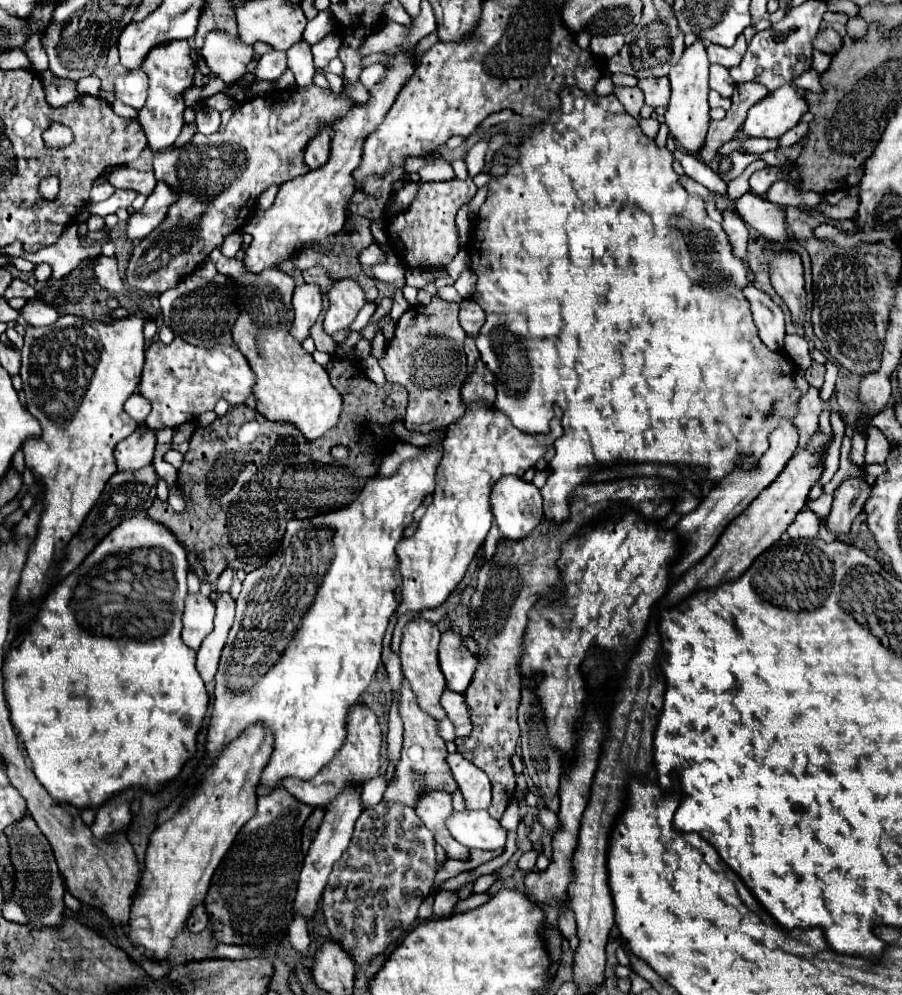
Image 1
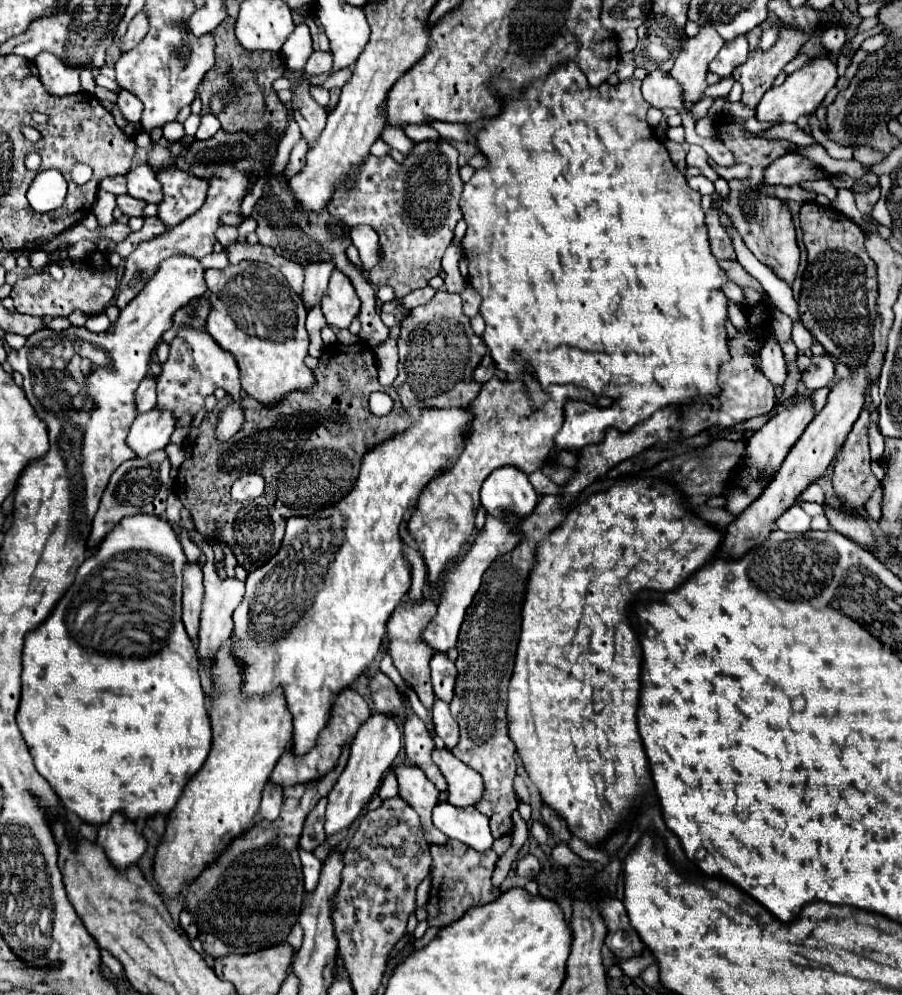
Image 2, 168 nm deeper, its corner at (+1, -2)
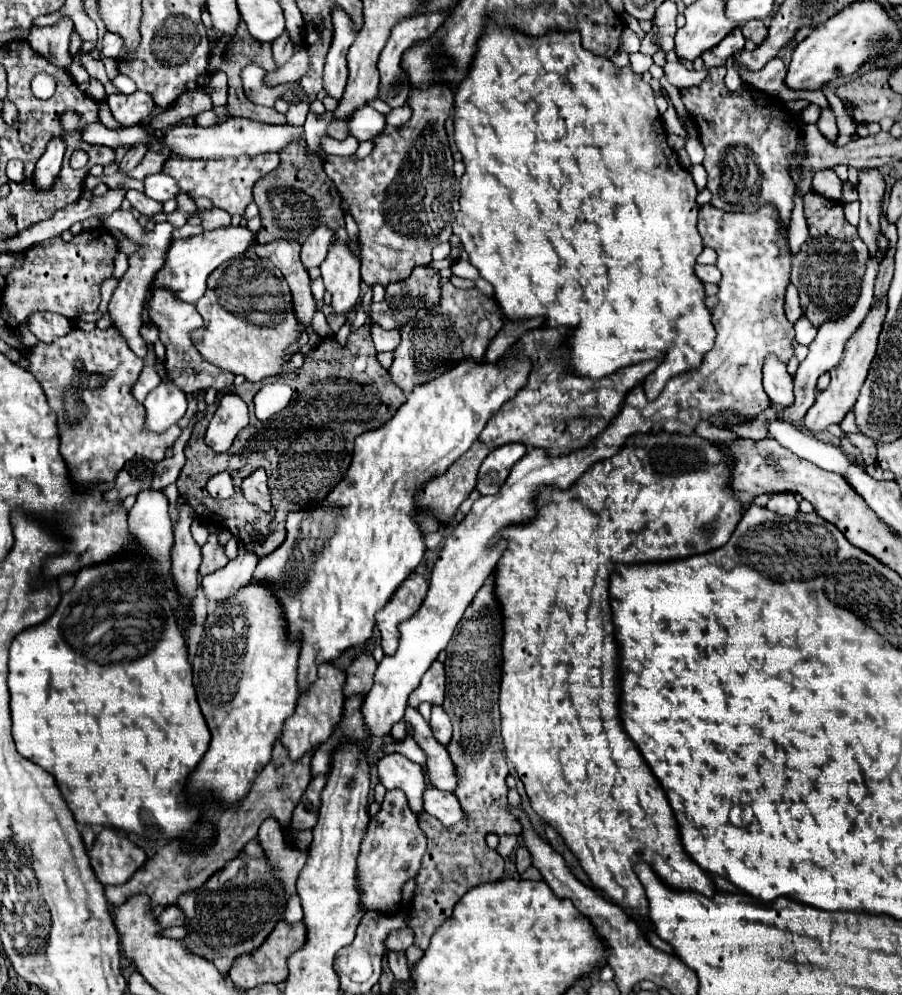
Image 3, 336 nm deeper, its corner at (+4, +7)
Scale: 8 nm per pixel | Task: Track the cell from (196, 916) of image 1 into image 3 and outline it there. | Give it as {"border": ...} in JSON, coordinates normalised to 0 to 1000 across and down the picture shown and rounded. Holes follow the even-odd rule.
{"border":[[[191,909],[191,911],[182,913],[182,917],[177,919],[175,927],[180,931],[184,931],[184,933],[188,933],[188,931],[204,931],[206,929],[206,921],[204,921],[204,917],[195,909]]]}

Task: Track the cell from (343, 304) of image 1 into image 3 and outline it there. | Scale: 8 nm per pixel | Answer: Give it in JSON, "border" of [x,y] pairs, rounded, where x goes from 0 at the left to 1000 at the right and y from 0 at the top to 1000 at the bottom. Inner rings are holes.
{"border":[[[370,241],[355,271],[359,289],[368,295],[370,316],[392,310],[399,297],[399,261],[386,251],[386,243]]]}

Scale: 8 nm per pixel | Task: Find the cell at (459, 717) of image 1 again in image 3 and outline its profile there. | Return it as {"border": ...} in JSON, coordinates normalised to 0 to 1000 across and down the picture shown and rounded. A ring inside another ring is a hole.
{"border":[[[479,710],[479,722],[477,722],[477,730],[479,730],[479,736],[481,736],[481,742],[497,750],[499,742],[501,742],[501,726],[497,722],[497,718],[492,716],[490,710]]]}

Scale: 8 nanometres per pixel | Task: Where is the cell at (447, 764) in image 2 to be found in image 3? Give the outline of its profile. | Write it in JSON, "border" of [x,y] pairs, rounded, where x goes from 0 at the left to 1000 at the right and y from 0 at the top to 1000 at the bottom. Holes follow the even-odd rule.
{"border":[[[450,712],[448,724],[457,728],[457,732],[459,732],[459,744],[463,746],[463,750],[475,760],[472,774],[475,774],[477,786],[486,794],[503,796],[506,790],[508,790],[508,780],[506,780],[506,772],[503,772],[503,768],[499,764],[497,754],[486,744],[481,744],[477,730],[472,728],[472,724],[466,720],[466,716],[461,712]]]}

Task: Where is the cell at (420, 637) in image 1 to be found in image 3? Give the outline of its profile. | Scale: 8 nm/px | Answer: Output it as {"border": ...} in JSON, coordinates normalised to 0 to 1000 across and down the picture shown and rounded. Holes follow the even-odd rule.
{"border":[[[463,577],[455,579],[450,581],[450,585],[446,585],[441,597],[437,597],[432,607],[428,607],[424,615],[419,615],[417,627],[424,637],[426,657],[435,659],[439,655],[441,641],[443,641],[441,627],[457,621],[463,615],[463,611],[472,601],[472,595],[475,595],[475,585]]]}

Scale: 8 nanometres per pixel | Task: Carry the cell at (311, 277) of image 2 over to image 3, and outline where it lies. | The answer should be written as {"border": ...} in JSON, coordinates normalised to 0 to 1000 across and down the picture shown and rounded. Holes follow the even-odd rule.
{"border":[[[364,227],[348,229],[348,233],[335,245],[335,253],[333,253],[333,259],[335,259],[335,265],[339,271],[350,269],[359,263],[368,241],[370,241],[370,233]]]}

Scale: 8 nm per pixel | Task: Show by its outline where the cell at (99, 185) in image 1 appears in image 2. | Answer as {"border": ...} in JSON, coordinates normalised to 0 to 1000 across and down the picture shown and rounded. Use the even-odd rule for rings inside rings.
{"border":[[[119,178],[112,182],[112,190],[119,190],[127,196],[134,196],[134,194],[141,194],[141,184],[134,178]]]}

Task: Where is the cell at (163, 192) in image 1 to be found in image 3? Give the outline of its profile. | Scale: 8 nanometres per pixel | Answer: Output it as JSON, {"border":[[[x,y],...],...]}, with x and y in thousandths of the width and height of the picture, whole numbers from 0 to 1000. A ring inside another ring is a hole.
{"border":[[[288,155],[288,157],[264,157],[264,159],[188,159],[182,165],[182,175],[191,177],[200,189],[200,193],[208,195],[211,199],[228,197],[242,209],[251,211],[255,217],[271,215],[271,209],[279,203],[279,187],[286,179],[295,177],[308,167],[308,155]]]}

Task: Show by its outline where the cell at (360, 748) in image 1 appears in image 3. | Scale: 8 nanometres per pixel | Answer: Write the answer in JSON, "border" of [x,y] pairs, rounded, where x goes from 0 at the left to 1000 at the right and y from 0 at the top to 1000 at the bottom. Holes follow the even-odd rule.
{"border":[[[357,667],[353,671],[353,683],[348,685],[348,689],[344,691],[341,697],[333,699],[330,710],[328,710],[328,718],[324,718],[315,726],[315,734],[310,740],[310,746],[317,750],[324,764],[335,762],[339,756],[344,756],[346,752],[355,750],[357,746],[361,746],[366,742],[366,738],[370,736],[370,730],[379,722],[381,685],[384,685],[384,679],[375,671],[370,671],[368,667]]]}

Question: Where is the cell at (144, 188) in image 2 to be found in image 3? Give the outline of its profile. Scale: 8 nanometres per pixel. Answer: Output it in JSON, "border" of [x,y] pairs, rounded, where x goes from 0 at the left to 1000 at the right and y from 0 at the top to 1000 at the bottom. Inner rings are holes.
{"border":[[[175,173],[175,175],[166,175],[160,179],[160,195],[173,203],[184,203],[184,201],[195,199],[197,187],[188,177]]]}

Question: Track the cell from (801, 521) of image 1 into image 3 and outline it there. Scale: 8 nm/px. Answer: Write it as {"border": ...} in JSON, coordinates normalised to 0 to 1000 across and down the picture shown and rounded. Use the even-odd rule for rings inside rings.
{"border":[[[860,496],[849,507],[849,511],[858,513],[860,517],[867,517],[867,519],[882,519],[885,517],[885,505],[878,496]]]}

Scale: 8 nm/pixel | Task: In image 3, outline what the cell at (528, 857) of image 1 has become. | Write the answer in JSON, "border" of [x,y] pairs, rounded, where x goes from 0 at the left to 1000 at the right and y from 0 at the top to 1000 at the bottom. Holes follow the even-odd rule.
{"border":[[[574,852],[572,854],[572,870],[574,870],[574,876],[579,878],[585,870],[590,870],[590,862],[588,862],[588,856],[583,852]]]}

